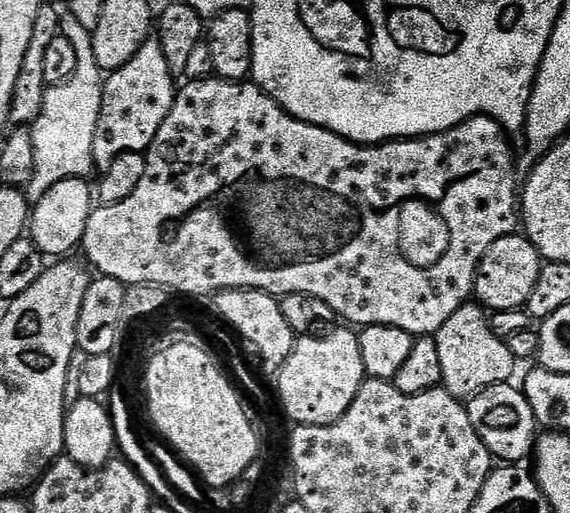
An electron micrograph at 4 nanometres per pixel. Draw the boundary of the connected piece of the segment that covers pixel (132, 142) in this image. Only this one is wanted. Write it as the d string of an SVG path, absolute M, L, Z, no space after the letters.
M149 39L125 63L125 67L110 70L109 76L103 83L103 98L101 99L101 115L97 119L97 135L93 135L93 159L94 168L102 171L108 169L117 159L117 155L126 153L146 154L147 149L157 139L157 131L161 131L161 123L169 115L169 111L175 102L177 92L177 78L171 74L169 59L165 57L165 51L158 39Z

